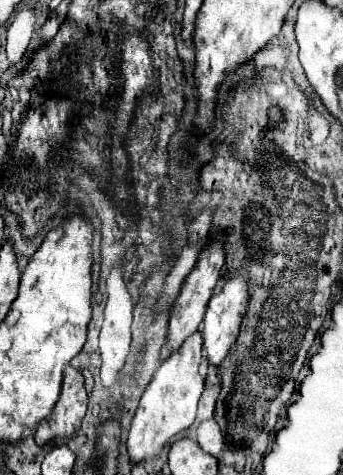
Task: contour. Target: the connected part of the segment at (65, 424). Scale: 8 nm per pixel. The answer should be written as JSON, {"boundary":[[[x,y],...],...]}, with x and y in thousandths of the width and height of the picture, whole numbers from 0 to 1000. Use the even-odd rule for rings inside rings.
{"boundary":[[[195,771],[160,872],[137,888],[125,888],[125,897],[114,897],[114,905],[102,909],[108,939],[131,943],[166,922],[207,922],[213,909],[236,901],[236,884],[254,867],[254,846],[259,838],[248,825],[236,783]]]}

